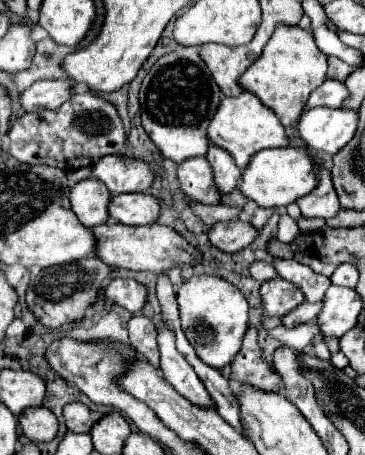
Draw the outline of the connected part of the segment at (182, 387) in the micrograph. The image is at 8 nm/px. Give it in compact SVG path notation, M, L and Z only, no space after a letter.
M157 320L159 328L159 350L161 350L161 370L165 380L191 404L199 408L215 408L209 392L205 390L203 382L197 378L195 370L189 362L177 352L175 348L175 334L165 328L161 320Z

